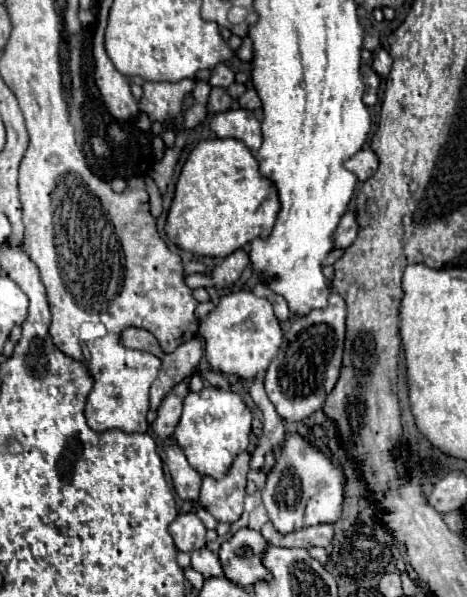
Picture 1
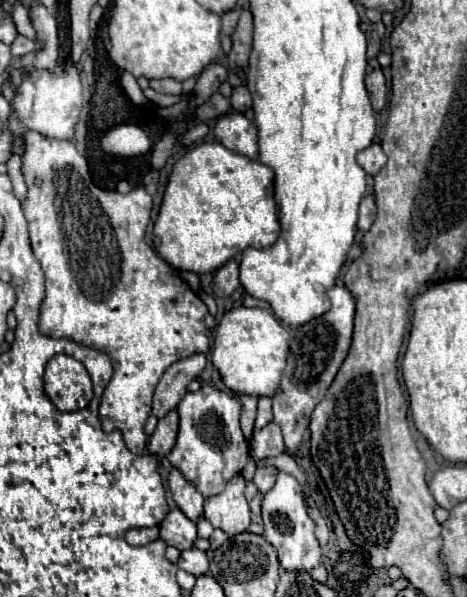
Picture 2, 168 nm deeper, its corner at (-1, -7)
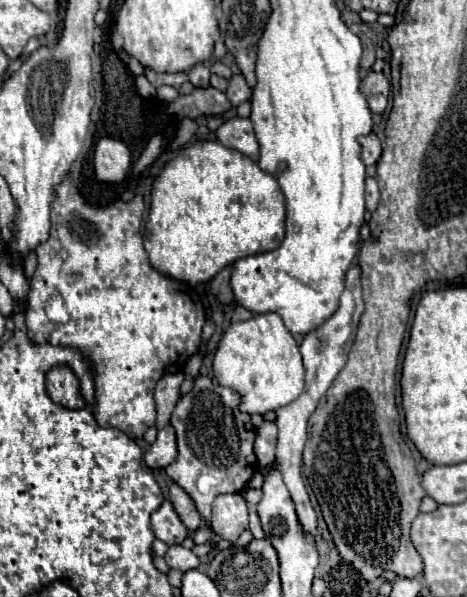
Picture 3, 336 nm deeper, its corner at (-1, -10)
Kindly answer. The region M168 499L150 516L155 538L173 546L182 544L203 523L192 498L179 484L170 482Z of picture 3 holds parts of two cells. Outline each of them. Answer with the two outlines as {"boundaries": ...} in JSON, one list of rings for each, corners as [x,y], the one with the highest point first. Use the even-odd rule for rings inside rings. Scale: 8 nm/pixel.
{"boundaries":[[[[170,482],[169,489],[168,499],[181,523],[184,524],[189,535],[192,535],[203,523],[203,519],[200,517],[192,498],[186,494],[183,488],[180,488],[179,484]]],[[[169,499],[162,501],[150,518],[155,538],[159,538],[169,547],[173,544],[181,545],[189,537],[188,530],[181,523]]]]}

